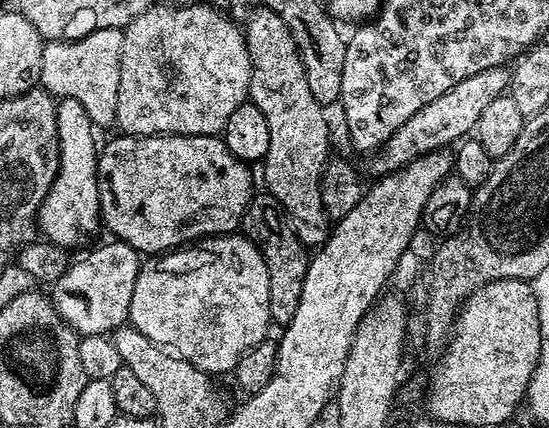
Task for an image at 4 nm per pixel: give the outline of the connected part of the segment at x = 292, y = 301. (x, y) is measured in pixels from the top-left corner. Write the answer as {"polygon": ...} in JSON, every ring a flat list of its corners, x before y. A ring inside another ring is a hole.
{"polygon":[[268,193,254,194,241,218,240,230,259,249,267,265,267,301,269,317,278,328,284,329,299,313,299,297,303,297,303,281,307,277,310,252,297,235,296,226,291,222,277,198]]}

